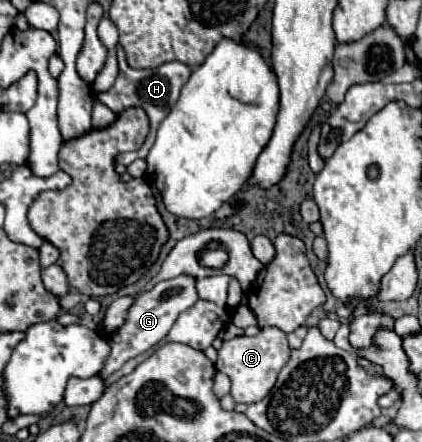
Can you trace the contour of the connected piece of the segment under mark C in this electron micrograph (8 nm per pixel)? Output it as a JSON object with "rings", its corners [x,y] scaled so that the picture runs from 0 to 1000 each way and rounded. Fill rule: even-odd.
{"rings":[[[623,740],[604,762],[552,762],[543,771],[528,771],[528,785],[519,790],[519,808],[509,817],[514,839],[533,844],[547,857],[547,898],[557,912],[609,912],[618,907],[637,880],[647,880],[656,848],[666,830],[685,812],[685,781],[680,758],[666,753],[656,740]]]}

